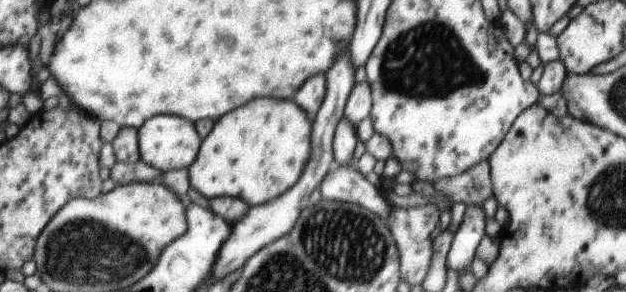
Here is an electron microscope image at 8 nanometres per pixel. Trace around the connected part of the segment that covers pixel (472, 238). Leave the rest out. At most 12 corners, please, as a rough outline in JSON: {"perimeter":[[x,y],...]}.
{"perimeter":[[466,206],[445,267],[469,268],[484,237],[482,207]]}

